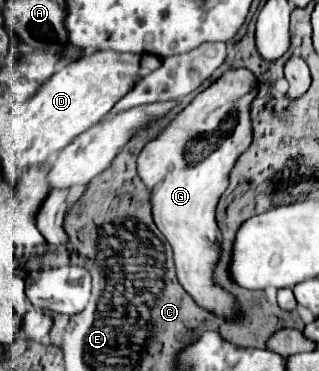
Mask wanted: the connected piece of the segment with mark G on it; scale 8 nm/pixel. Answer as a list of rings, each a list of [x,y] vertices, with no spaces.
[[[228,68],[206,90],[196,94],[138,156],[138,174],[150,190],[154,222],[174,250],[180,284],[198,306],[218,316],[230,316],[234,300],[212,284],[212,268],[220,254],[216,206],[228,188],[236,160],[252,142],[250,106],[258,88],[260,82],[248,68]]]

